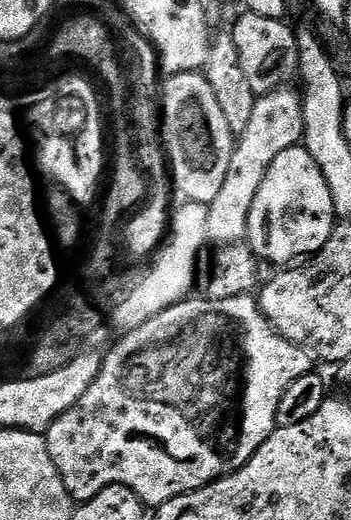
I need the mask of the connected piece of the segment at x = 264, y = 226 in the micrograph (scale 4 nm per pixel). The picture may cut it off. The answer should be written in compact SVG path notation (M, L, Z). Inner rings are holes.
M305 146L289 148L276 157L268 174L264 174L264 182L260 182L256 202L252 202L248 243L259 261L286 266L319 252L333 234L335 223L332 194L324 174L320 174L320 166L312 162L312 154L308 154Z

